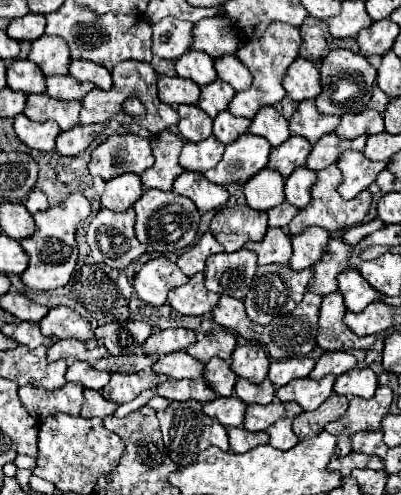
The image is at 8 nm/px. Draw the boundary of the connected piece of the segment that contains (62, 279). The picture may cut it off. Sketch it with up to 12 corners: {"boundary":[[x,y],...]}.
{"boundary":[[72,194],[34,214],[20,240],[28,288],[68,284],[78,258],[74,232],[90,202]]}

